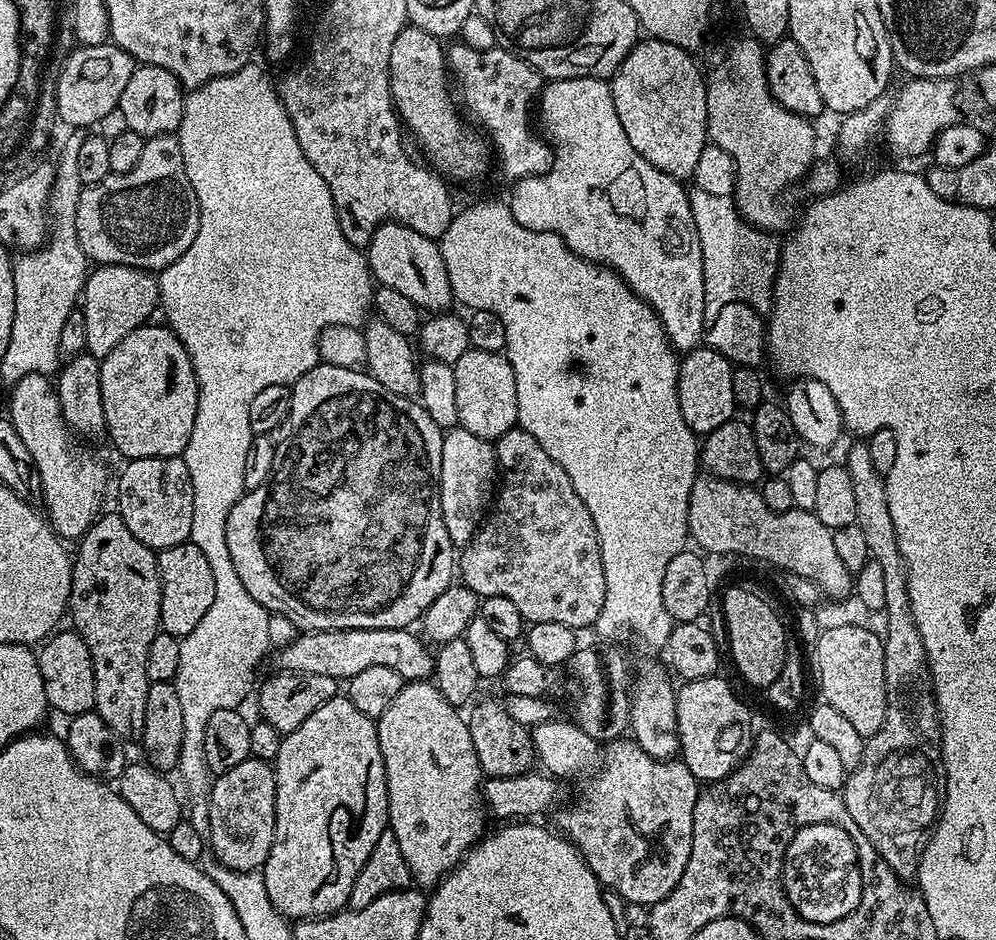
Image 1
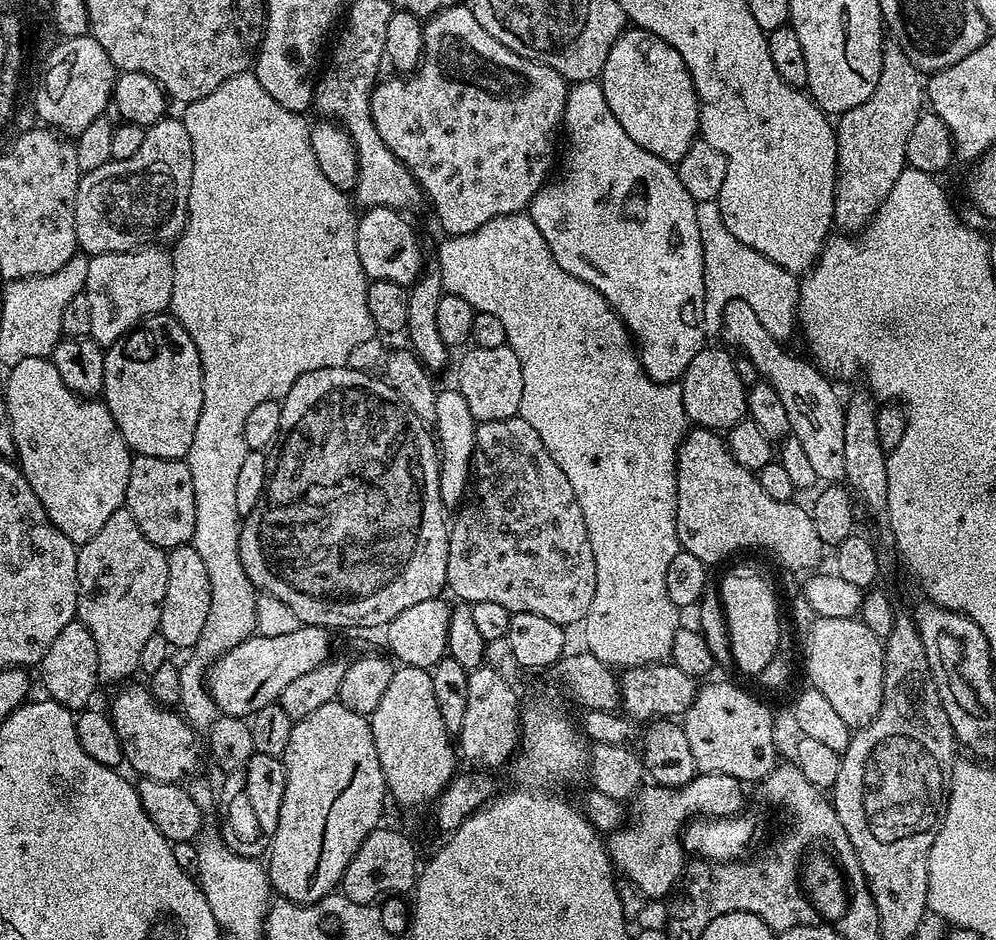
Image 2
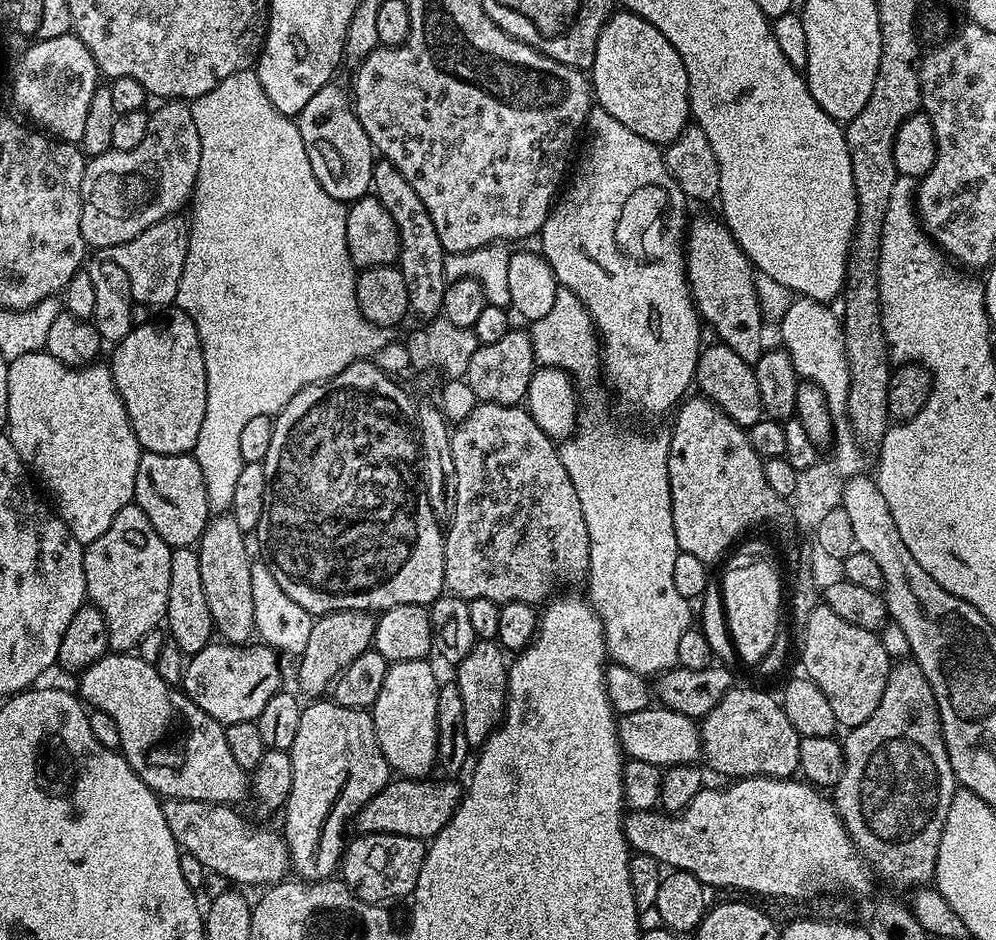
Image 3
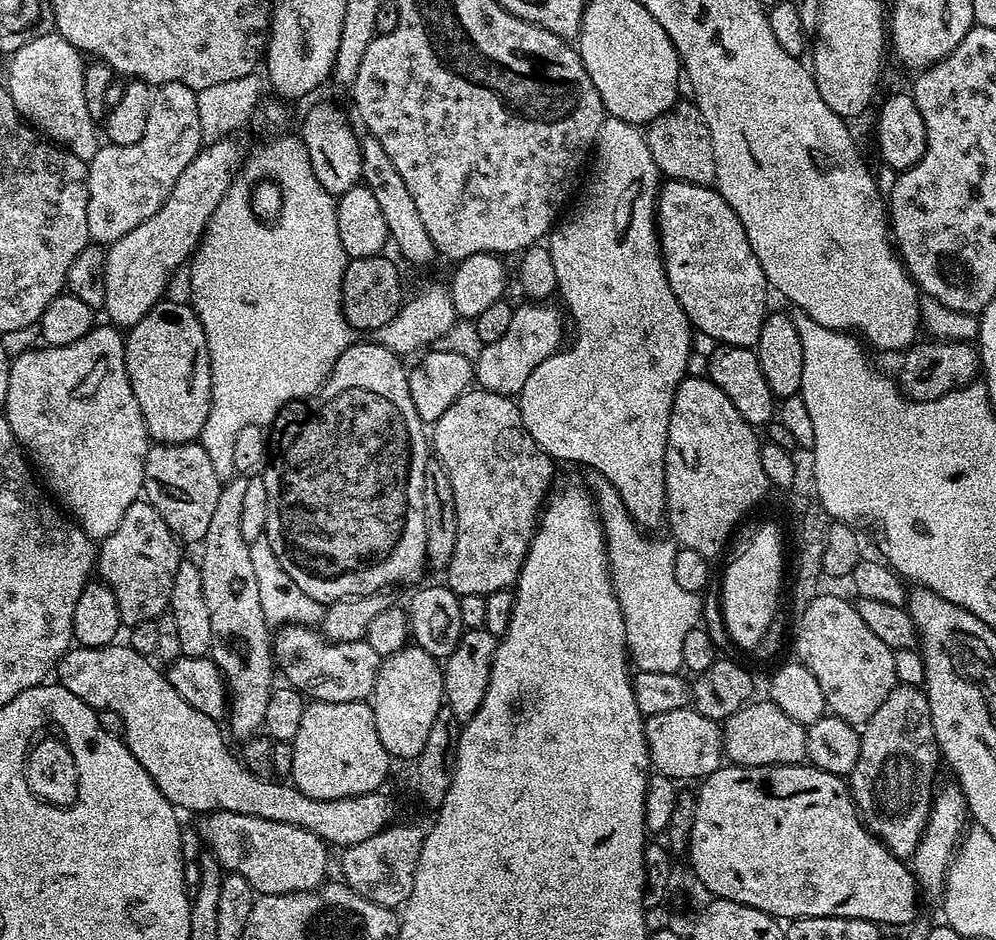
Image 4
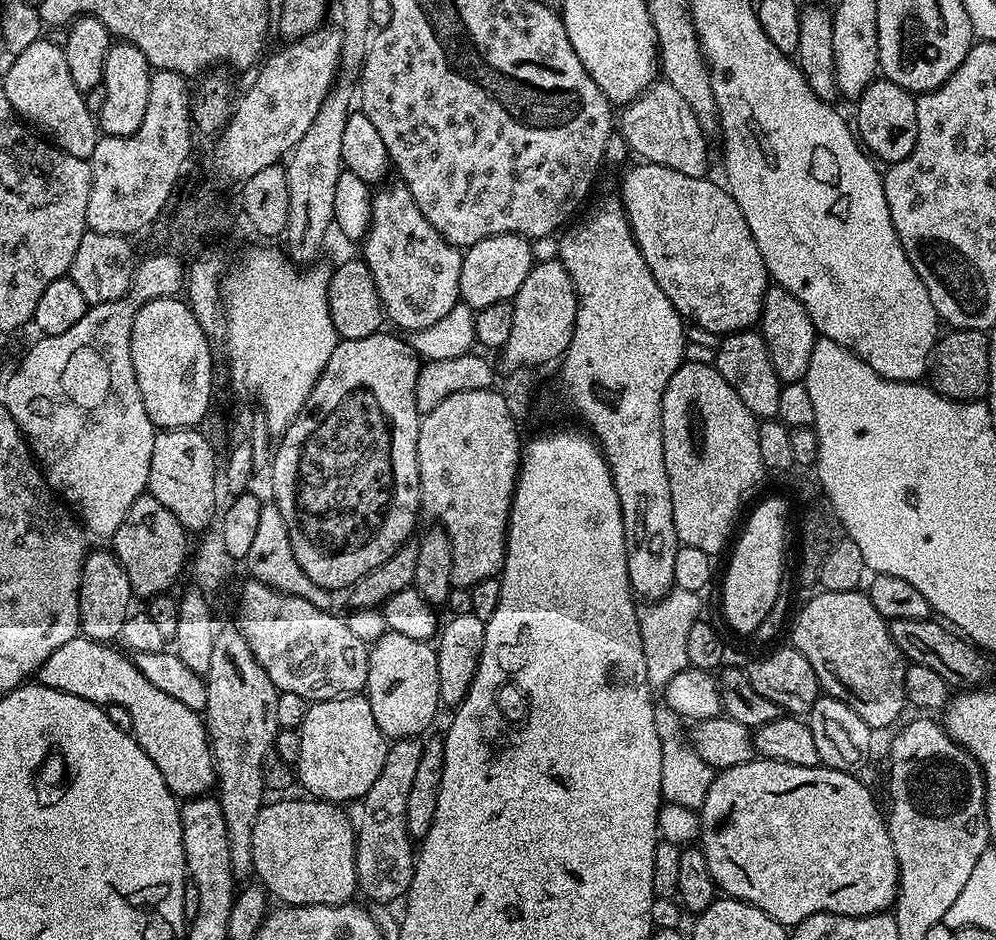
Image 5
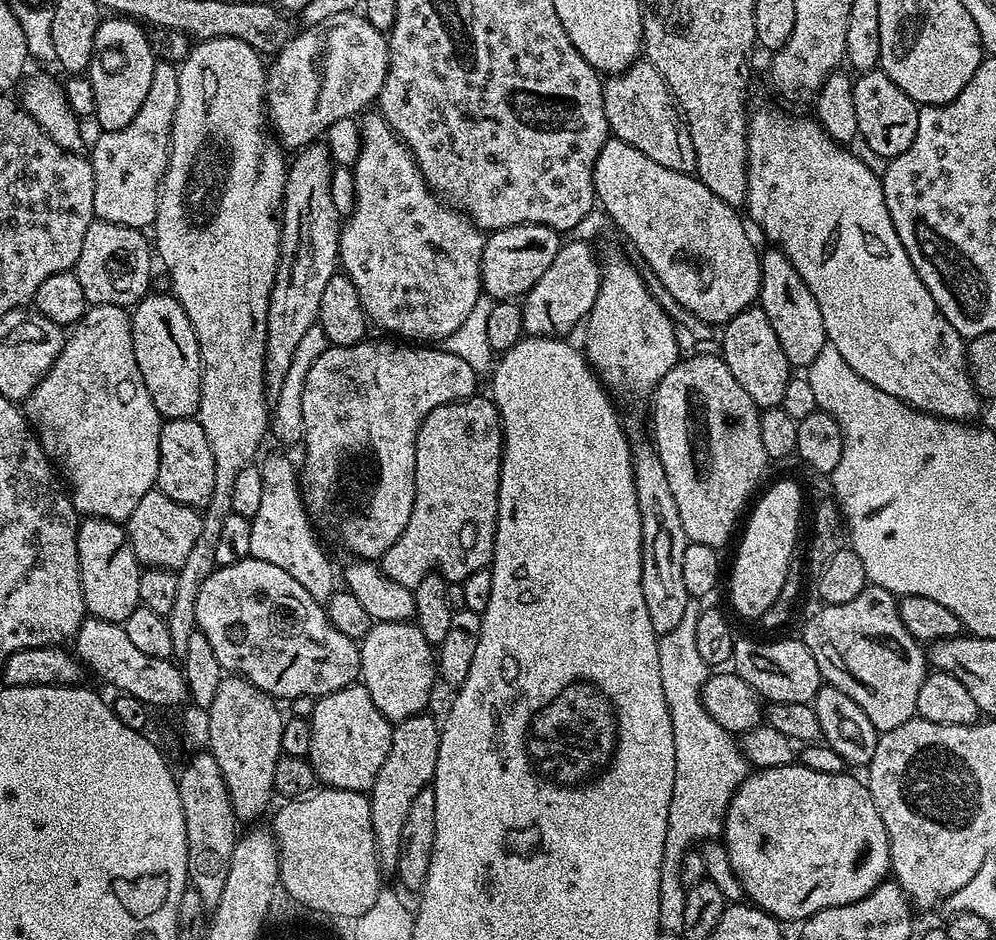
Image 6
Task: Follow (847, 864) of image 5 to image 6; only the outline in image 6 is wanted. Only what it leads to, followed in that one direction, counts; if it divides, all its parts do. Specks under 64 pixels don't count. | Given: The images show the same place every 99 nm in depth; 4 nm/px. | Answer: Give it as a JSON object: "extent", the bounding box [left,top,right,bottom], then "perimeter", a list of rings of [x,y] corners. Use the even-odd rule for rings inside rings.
{"extent":[722,762,890,922],"perimeter":[[[793,762],[786,766],[777,768],[761,768],[753,771],[744,779],[743,784],[738,786],[738,790],[732,795],[732,801],[728,804],[728,813],[724,816],[724,830],[722,833],[722,843],[728,852],[730,866],[742,886],[745,897],[755,907],[767,912],[768,915],[776,917],[781,922],[796,920],[803,922],[815,912],[820,912],[824,908],[834,906],[846,906],[850,902],[858,902],[862,898],[869,896],[880,884],[885,883],[890,872],[890,850],[888,849],[888,835],[886,826],[878,814],[878,806],[874,806],[874,798],[870,794],[867,783],[863,779],[855,780],[848,776],[847,771],[838,774],[826,774],[822,770],[810,770],[806,765]]]}

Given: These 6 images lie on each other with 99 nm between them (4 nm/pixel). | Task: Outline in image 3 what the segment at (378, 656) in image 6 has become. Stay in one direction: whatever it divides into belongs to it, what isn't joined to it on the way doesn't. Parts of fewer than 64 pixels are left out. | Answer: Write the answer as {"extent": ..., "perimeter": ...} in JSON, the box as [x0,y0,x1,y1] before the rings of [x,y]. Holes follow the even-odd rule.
{"extent":[371,659,440,778],"perimeter":[[[427,659],[398,662],[389,667],[386,682],[382,682],[382,690],[378,690],[378,698],[372,703],[371,713],[374,730],[378,738],[378,746],[386,758],[389,769],[398,771],[408,778],[424,778],[431,768],[437,767],[436,762],[436,715],[438,714],[438,690],[440,684],[436,680],[436,672],[428,665]]]}

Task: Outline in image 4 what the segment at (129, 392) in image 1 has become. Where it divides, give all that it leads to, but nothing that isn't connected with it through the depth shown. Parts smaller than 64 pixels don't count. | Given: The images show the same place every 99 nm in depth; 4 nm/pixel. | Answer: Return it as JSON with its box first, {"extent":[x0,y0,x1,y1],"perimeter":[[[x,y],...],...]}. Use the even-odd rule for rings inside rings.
{"extent":[124,298,212,444],"perimeter":[[[165,298],[154,305],[142,322],[127,329],[124,361],[149,437],[157,444],[199,441],[206,414],[210,414],[212,375],[206,334],[191,303]]]}

